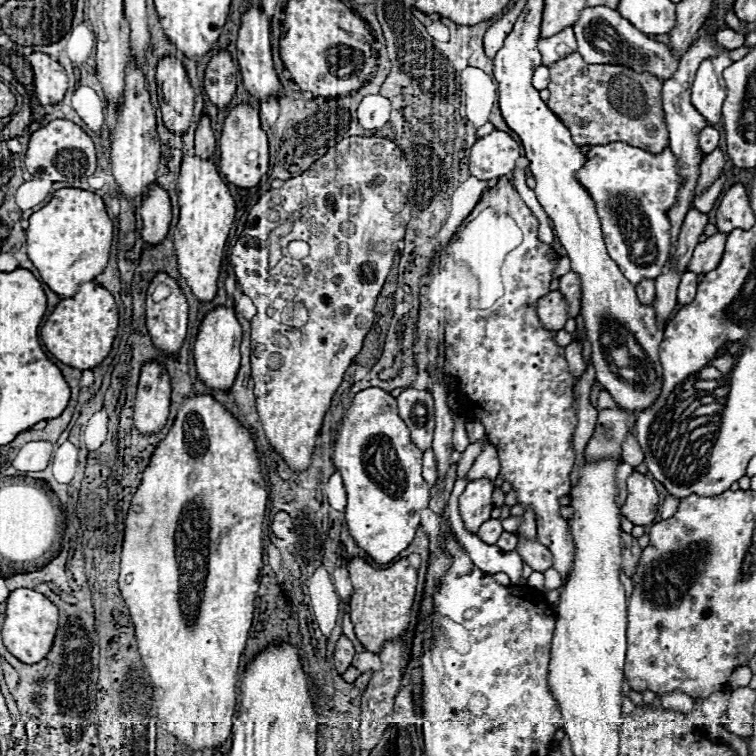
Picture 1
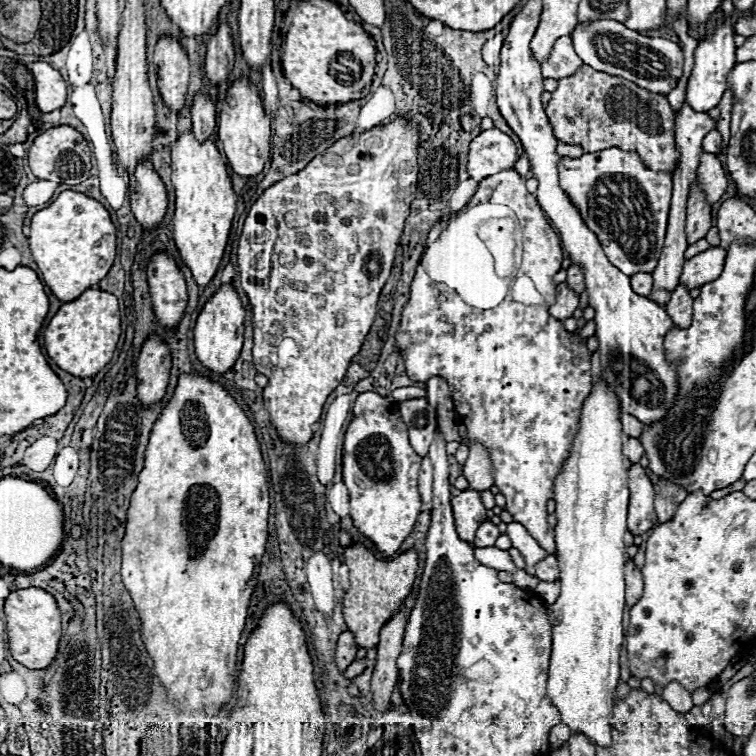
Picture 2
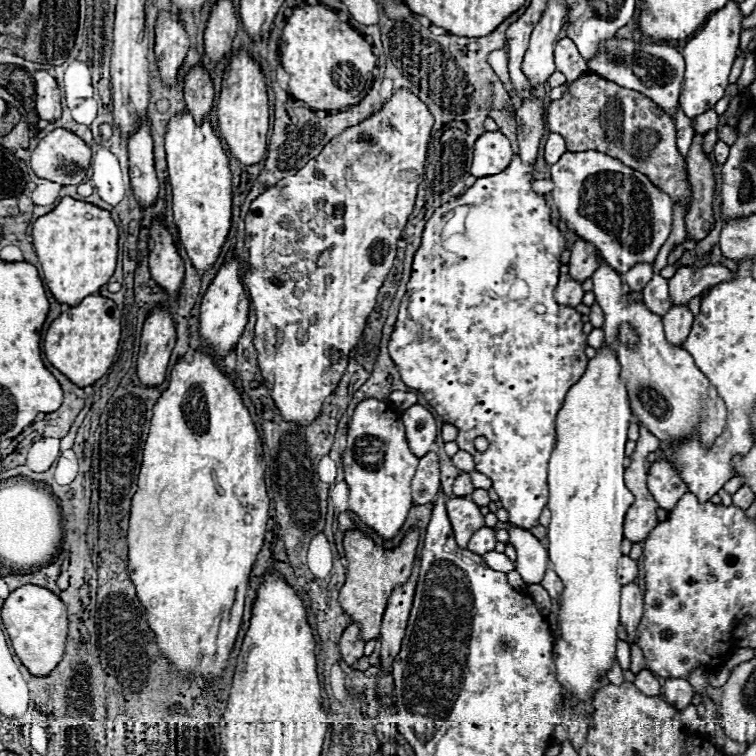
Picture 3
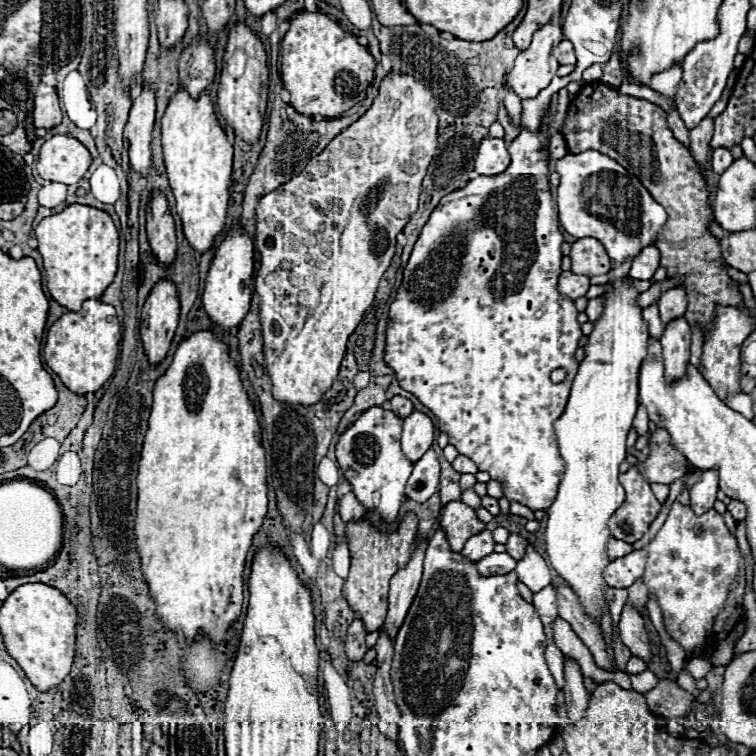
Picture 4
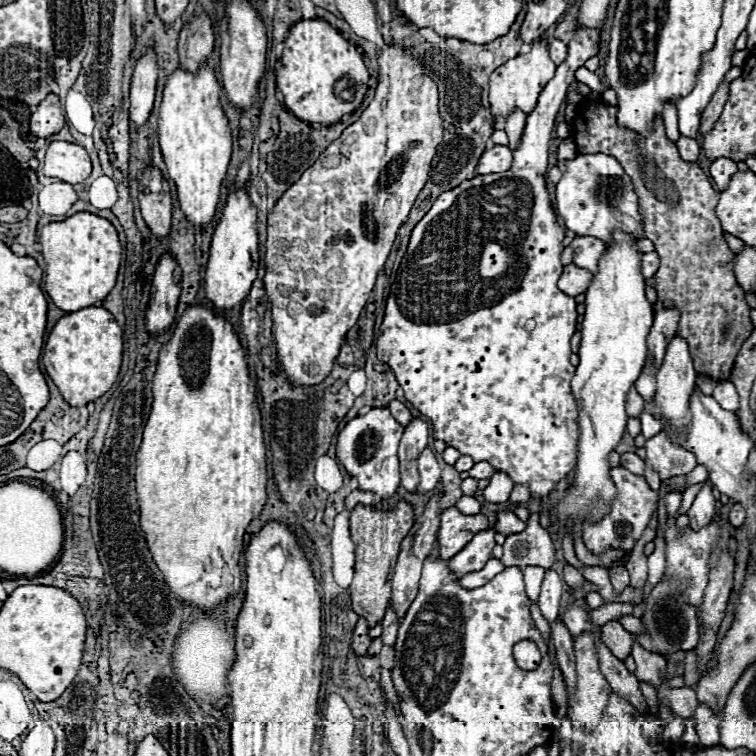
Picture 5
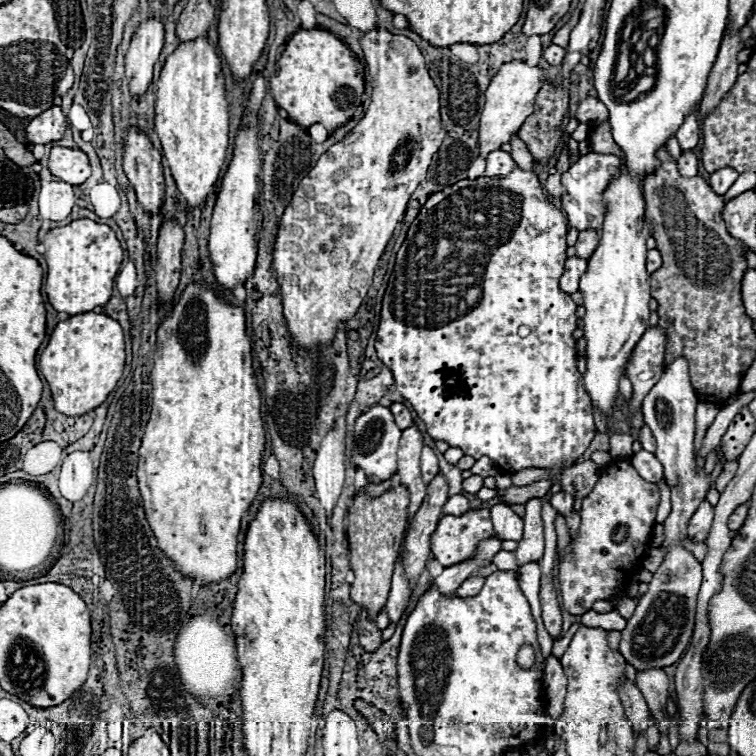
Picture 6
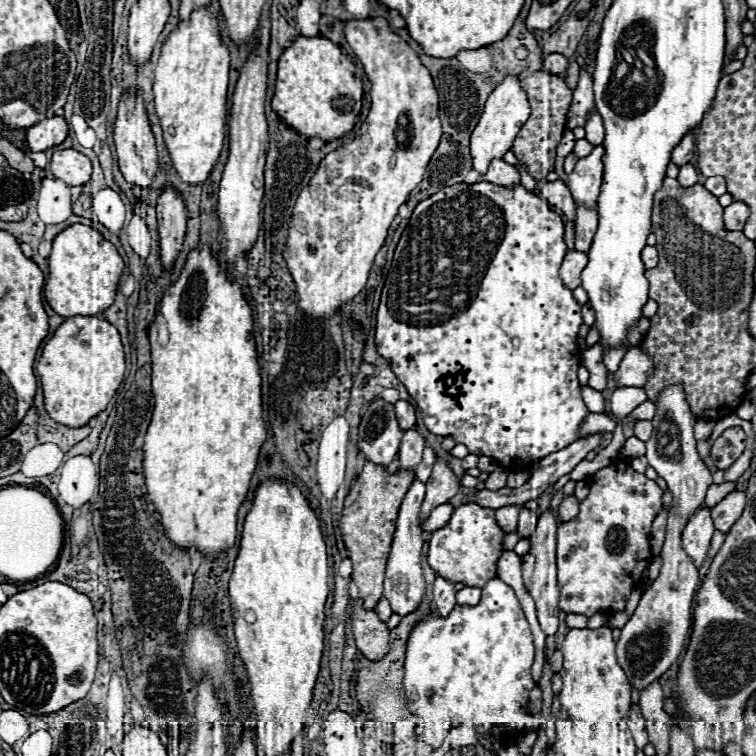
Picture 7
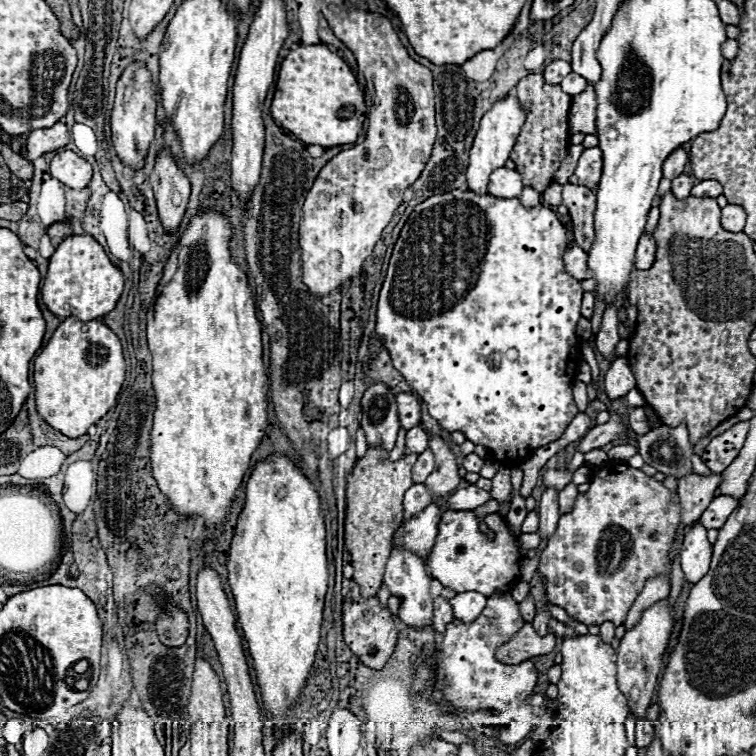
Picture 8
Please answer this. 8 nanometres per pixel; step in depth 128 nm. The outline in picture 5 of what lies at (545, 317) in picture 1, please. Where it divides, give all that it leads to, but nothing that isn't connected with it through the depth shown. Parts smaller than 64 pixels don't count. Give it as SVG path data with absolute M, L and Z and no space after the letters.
M568 264L568 266L564 266L564 272L562 272L560 280L558 280L558 288L568 296L578 296L578 294L586 292L590 280L592 280L590 270Z

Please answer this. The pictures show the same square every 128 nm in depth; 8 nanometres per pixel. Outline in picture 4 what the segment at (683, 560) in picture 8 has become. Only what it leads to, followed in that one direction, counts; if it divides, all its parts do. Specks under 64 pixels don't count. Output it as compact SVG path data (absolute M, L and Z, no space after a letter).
M702 470L702 478L690 490L690 502L694 514L702 516L706 510L712 510L718 492L718 474L716 470Z

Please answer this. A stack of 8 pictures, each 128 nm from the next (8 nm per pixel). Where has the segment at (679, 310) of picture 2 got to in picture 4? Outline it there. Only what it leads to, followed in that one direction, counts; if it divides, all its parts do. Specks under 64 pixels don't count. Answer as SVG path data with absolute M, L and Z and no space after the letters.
M684 318L672 320L662 338L662 360L666 382L674 382L674 378L684 378L688 360L690 360L690 326Z

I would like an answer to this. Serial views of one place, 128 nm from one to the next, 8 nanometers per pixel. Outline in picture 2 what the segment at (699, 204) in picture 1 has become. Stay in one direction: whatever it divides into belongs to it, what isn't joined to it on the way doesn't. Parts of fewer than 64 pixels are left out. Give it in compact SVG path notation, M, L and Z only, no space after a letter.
M702 150L700 166L698 166L698 178L700 178L700 186L702 186L710 204L718 202L720 196L726 192L728 178L726 178L726 172L722 170L722 164L716 158L716 154Z

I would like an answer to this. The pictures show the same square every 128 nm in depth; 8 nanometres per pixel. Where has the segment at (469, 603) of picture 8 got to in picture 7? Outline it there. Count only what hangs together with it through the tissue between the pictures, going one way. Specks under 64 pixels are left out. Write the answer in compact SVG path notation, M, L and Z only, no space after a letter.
M462 588L456 594L458 606L476 606L480 602L480 590L478 588Z

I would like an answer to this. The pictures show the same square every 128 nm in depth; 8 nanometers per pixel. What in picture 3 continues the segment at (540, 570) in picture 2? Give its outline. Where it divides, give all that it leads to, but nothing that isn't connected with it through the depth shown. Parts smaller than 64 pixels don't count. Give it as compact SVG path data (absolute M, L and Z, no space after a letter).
M552 568L546 570L544 580L542 580L542 586L548 590L548 594L552 596L552 600L556 600L556 602L562 600L562 590L564 590L564 586L562 586L562 580L556 576L556 572L554 572Z

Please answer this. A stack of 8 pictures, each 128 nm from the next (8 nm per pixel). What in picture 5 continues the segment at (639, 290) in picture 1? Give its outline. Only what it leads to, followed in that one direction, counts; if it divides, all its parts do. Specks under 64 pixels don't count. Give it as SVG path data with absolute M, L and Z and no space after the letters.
M656 252L642 254L642 274L644 274L644 278L652 278L658 270L658 264L660 264L660 258L658 258Z

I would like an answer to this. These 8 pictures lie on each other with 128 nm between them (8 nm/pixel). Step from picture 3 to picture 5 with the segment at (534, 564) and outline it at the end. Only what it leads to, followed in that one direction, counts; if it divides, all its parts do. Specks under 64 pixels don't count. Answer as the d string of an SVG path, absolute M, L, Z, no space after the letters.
M526 566L522 568L522 574L524 574L524 584L526 584L526 594L532 602L538 602L538 596L540 596L540 586L542 586L542 580L544 580L544 568L542 566Z

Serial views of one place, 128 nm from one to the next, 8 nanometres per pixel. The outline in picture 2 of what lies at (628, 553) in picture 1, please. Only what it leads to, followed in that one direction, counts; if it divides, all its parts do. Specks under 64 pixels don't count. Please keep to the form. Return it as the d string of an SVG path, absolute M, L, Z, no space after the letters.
M632 560L626 564L624 574L626 574L626 608L630 610L642 598L642 574L634 568Z

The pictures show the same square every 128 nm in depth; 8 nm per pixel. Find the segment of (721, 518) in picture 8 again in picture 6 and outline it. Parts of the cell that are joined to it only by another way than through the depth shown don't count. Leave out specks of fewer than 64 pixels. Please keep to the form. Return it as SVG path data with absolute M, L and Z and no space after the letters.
M740 504L740 506L732 512L732 516L728 518L728 528L730 528L730 530L738 530L738 528L744 524L746 512L748 512L748 506L746 506L746 504Z

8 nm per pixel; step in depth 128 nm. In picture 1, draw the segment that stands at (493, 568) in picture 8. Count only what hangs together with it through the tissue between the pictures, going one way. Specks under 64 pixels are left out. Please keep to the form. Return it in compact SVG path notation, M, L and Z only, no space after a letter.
M486 478L482 480L472 480L466 484L466 490L458 498L458 508L460 516L464 520L466 530L472 534L478 532L478 526L490 518L492 512L492 490L494 484Z

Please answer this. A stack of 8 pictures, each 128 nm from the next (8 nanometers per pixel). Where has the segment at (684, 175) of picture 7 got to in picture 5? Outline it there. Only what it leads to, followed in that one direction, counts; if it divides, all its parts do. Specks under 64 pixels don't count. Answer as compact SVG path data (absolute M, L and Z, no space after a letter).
M680 136L680 140L678 140L676 146L678 146L680 158L682 158L684 162L696 162L696 160L698 160L700 146L698 146L698 142L696 142L694 138L684 138L684 136Z

